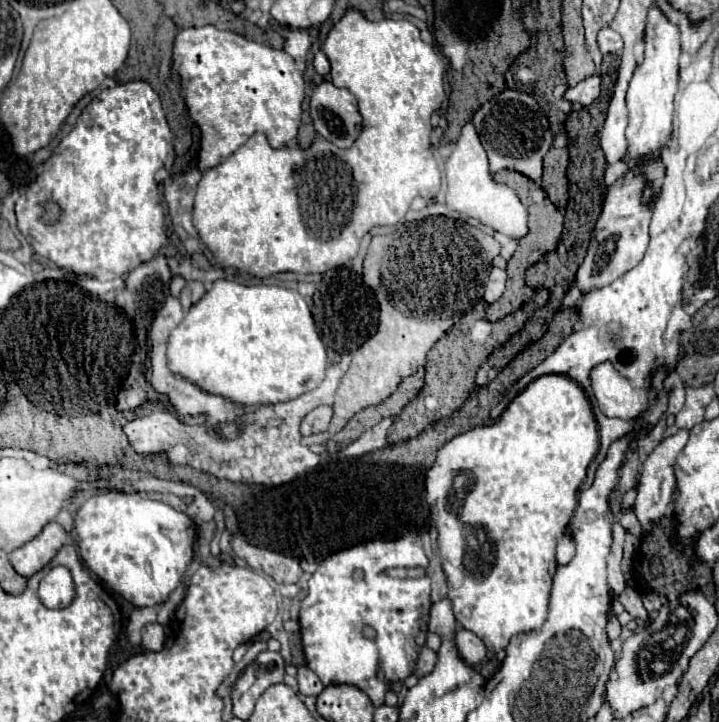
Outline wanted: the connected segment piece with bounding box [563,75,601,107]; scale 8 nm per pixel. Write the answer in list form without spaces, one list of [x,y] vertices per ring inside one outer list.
[[[593,75],[593,77],[587,77],[583,79],[579,85],[575,87],[569,87],[565,91],[565,99],[571,101],[571,103],[581,103],[583,107],[589,107],[597,97],[599,97],[599,85],[601,85],[601,79],[599,75]]]

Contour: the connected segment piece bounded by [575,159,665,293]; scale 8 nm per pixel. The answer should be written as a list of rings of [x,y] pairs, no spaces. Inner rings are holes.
[[[651,159],[643,161],[641,165],[635,165],[613,183],[613,187],[605,197],[601,217],[597,219],[597,225],[593,229],[587,255],[575,273],[575,285],[581,289],[581,293],[591,293],[593,289],[601,289],[613,283],[617,277],[633,269],[643,259],[649,243],[649,221],[655,203],[643,205],[641,193],[645,187],[653,187],[655,193],[659,193],[663,177],[665,177],[663,161]]]

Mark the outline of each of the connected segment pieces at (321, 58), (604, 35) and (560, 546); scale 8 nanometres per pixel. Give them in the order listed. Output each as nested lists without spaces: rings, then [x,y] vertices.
[[[317,51],[317,53],[315,53],[313,67],[315,67],[315,71],[317,71],[319,75],[327,75],[327,73],[329,73],[331,67],[329,67],[329,61],[327,61],[327,57],[325,57],[323,51]]]
[[[603,27],[597,35],[597,43],[599,43],[599,49],[601,53],[619,53],[621,47],[623,47],[623,39],[617,31],[613,31],[611,27]]]
[[[565,533],[565,535],[561,537],[561,541],[557,543],[557,563],[559,563],[559,565],[567,565],[567,563],[571,561],[573,553],[575,553],[575,543],[573,543],[571,535]]]

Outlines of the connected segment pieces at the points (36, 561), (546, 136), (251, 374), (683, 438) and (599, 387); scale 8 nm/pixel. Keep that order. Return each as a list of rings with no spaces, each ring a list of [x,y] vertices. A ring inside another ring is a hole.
[[[51,521],[43,527],[43,531],[37,537],[33,537],[29,543],[25,543],[9,553],[11,565],[23,577],[31,577],[33,573],[41,571],[57,555],[57,551],[63,547],[65,539],[67,539],[65,529],[61,525],[57,525],[55,521]]]
[[[505,89],[487,103],[483,103],[473,115],[473,125],[481,137],[481,143],[489,157],[489,171],[497,173],[501,169],[513,169],[531,181],[541,181],[543,157],[551,147],[553,135],[547,117],[541,113],[537,101],[513,89]]]
[[[225,279],[215,281],[211,291],[207,291],[205,297],[193,305],[183,321],[171,331],[167,359],[171,373],[183,375],[207,393],[221,395],[243,407],[291,401],[315,389],[323,381],[327,367],[325,345],[319,339],[305,299],[297,291],[277,285],[247,287]]]
[[[679,429],[675,435],[665,437],[641,467],[641,479],[637,485],[637,499],[635,499],[635,515],[641,521],[643,531],[649,531],[653,521],[659,521],[663,515],[671,513],[671,501],[675,493],[675,459],[685,447],[687,439],[689,439],[687,429]]]
[[[609,361],[597,365],[589,373],[589,381],[597,405],[605,417],[633,421],[647,407],[647,391],[635,389],[627,377],[617,373]]]

